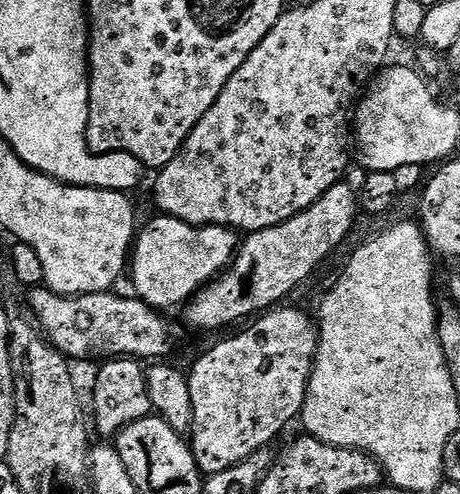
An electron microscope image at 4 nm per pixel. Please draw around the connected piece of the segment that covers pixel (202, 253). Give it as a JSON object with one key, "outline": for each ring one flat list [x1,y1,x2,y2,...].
{"outline":[[155,214,147,225,138,229,133,241,133,251,129,256,129,276,135,283,134,295,145,301,150,308,168,310,186,305,187,301,205,285,210,284,220,272,231,265,235,253,241,243,240,233,233,228,221,226,193,226,189,222,181,222,172,216]]}

